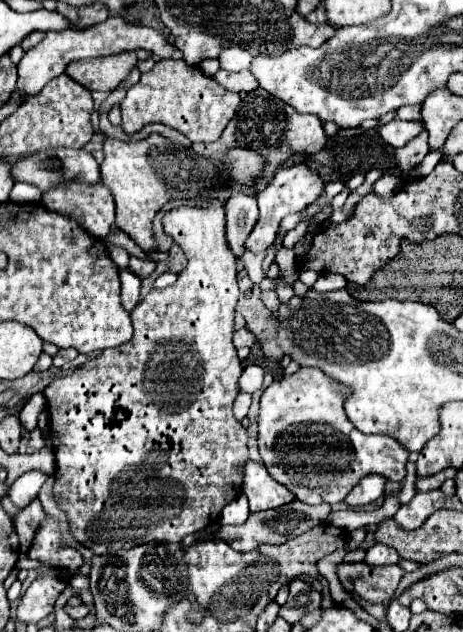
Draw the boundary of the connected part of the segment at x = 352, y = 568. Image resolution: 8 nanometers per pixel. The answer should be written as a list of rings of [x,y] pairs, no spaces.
[[[339,563],[337,575],[347,593],[367,603],[383,605],[393,599],[405,571],[399,565],[375,567],[367,563]]]

